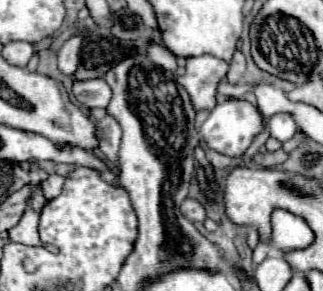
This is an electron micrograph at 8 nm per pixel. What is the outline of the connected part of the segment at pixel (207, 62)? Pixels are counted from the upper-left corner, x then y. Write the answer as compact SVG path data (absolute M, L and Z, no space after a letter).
M214 55L190 57L186 61L186 75L178 79L188 91L196 111L212 109L216 105L216 87L224 79L228 63Z

